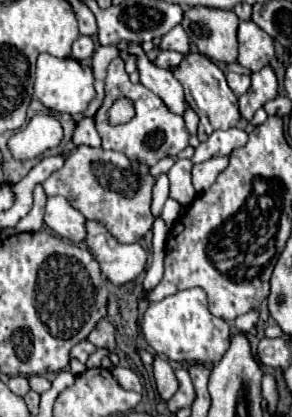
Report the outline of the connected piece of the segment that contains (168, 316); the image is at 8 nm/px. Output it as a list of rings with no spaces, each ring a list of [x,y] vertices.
[[[202,289],[178,291],[158,303],[150,303],[142,319],[142,333],[156,355],[184,365],[214,365],[230,347],[230,325],[218,319],[208,309],[208,299]]]

